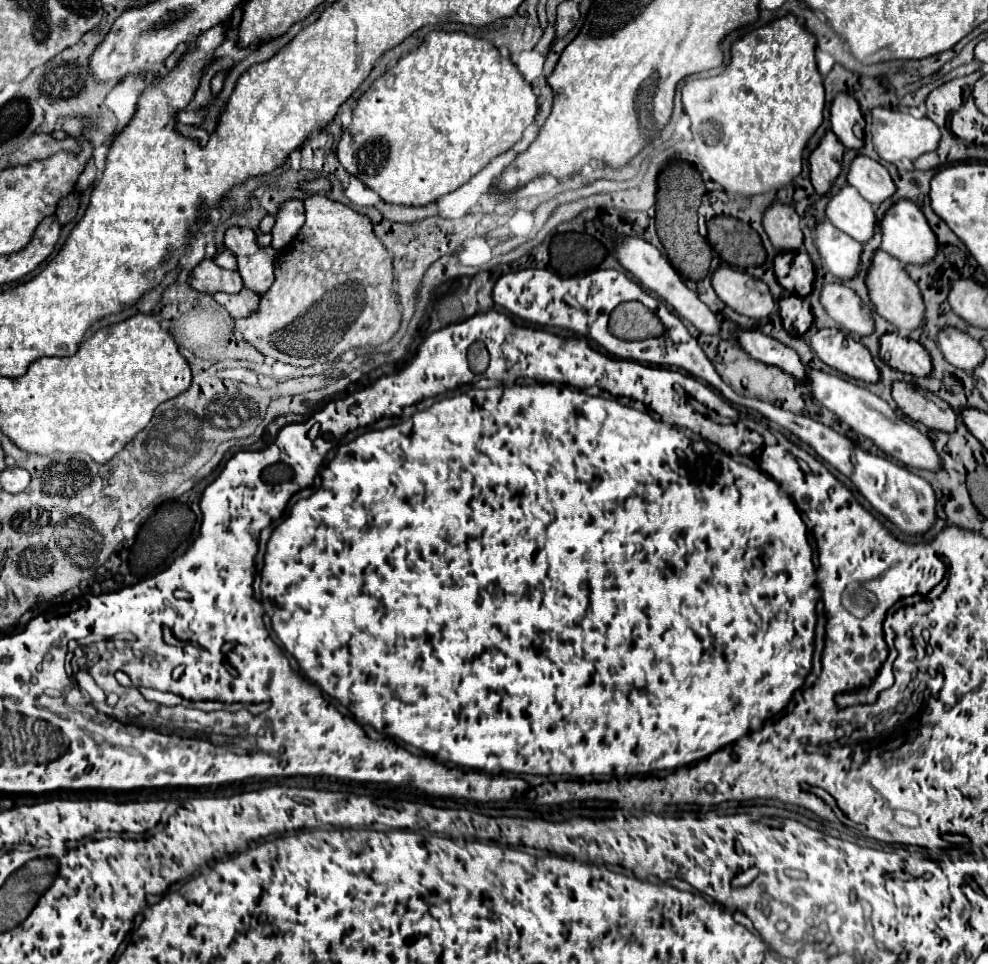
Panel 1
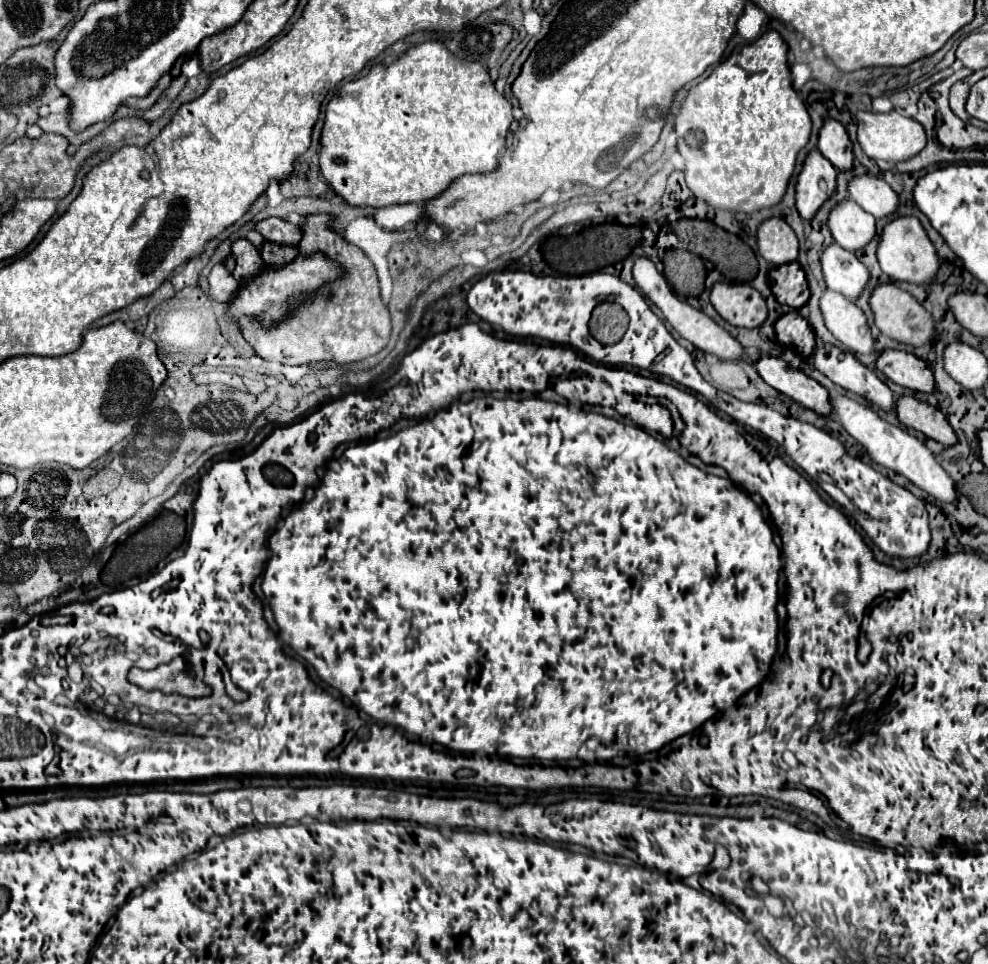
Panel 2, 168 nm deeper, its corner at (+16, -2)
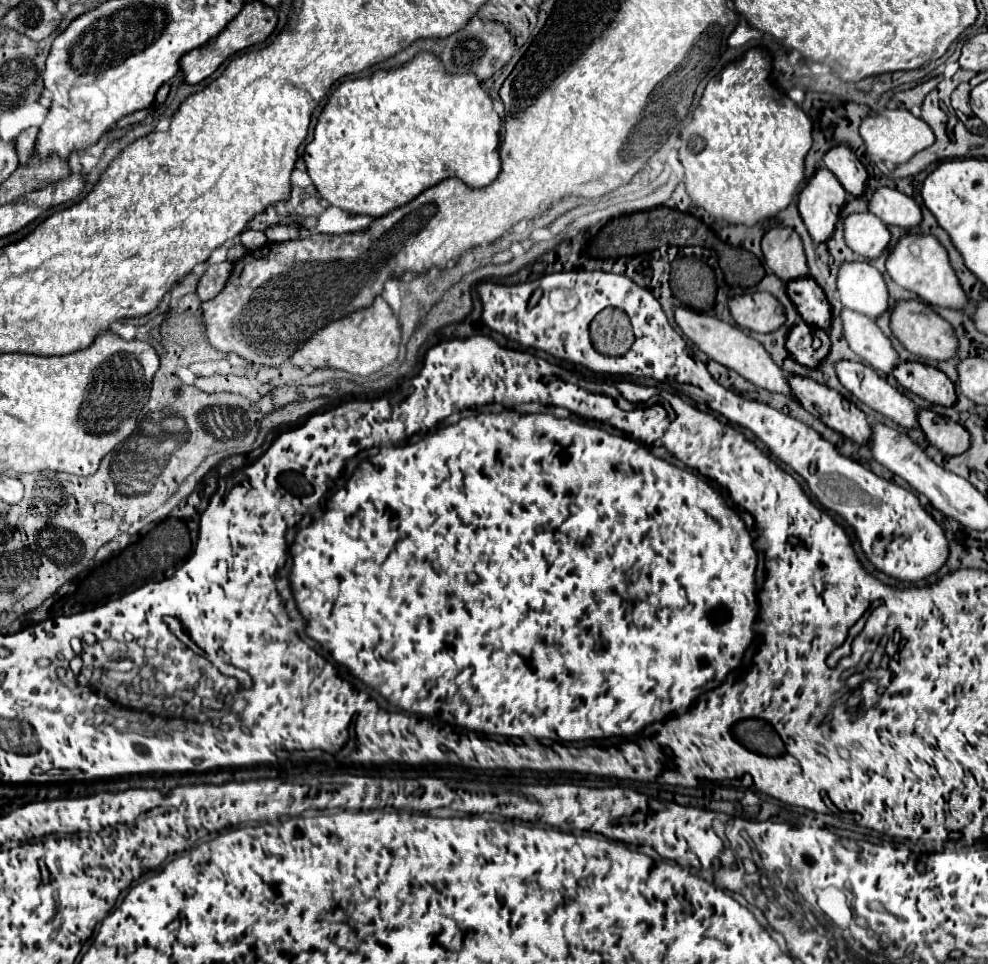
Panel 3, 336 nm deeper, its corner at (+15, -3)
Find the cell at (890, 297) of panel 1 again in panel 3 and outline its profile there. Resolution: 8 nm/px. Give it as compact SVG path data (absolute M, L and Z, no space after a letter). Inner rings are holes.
M919 300L899 302L891 314L891 330L909 352L925 360L941 362L941 360L949 360L957 356L959 340L957 340L957 334L953 332L953 326L941 316L937 316L937 312L925 302L919 302Z

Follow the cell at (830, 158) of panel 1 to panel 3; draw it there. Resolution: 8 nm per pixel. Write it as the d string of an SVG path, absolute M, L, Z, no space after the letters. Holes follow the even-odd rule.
M827 168L817 170L803 188L799 196L799 212L815 244L823 244L833 236L845 198L847 192Z

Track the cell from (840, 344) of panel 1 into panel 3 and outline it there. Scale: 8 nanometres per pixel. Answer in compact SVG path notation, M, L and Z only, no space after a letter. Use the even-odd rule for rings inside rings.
M841 360L841 362L837 362L837 376L839 376L839 382L853 396L857 396L863 404L867 404L871 410L883 414L885 418L893 420L895 424L899 424L903 428L915 428L917 426L917 408L915 408L915 404L905 394L901 394L899 390L895 390L891 384L887 384L873 368L861 364L861 362Z

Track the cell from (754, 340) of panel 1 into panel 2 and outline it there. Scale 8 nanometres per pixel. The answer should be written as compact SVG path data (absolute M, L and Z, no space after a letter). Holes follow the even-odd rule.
M760 355L754 367L770 387L798 401L806 409L812 409L820 415L828 415L832 411L828 405L828 391L802 371L790 367L784 359L774 355Z

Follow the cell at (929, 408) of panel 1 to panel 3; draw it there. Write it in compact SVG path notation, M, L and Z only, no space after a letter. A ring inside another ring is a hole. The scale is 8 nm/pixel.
M931 410L919 412L919 426L925 432L927 440L949 456L959 456L971 446L971 436L961 424L951 422L949 418L939 416Z

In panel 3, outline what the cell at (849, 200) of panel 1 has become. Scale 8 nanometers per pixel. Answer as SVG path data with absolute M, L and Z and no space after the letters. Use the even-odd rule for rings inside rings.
M871 212L847 216L843 228L847 246L867 260L879 258L891 240L891 232L887 230L887 226Z

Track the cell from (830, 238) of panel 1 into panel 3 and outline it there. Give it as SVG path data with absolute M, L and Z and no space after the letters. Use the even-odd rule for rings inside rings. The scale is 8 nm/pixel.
M845 262L837 278L839 298L845 308L879 318L889 308L887 284L877 268L869 262Z

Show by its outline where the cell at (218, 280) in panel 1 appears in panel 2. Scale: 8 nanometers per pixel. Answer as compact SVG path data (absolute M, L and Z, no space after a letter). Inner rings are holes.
M218 263L210 271L210 297L220 303L230 303L230 299L236 295L238 283L236 279L226 271L222 263Z

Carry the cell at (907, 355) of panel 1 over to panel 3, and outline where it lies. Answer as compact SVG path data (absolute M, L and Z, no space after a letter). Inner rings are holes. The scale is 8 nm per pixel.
M901 362L895 368L895 378L905 390L931 404L953 406L957 402L955 384L935 366L927 366L923 362Z

